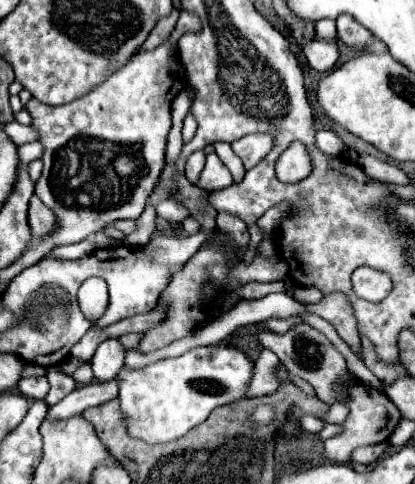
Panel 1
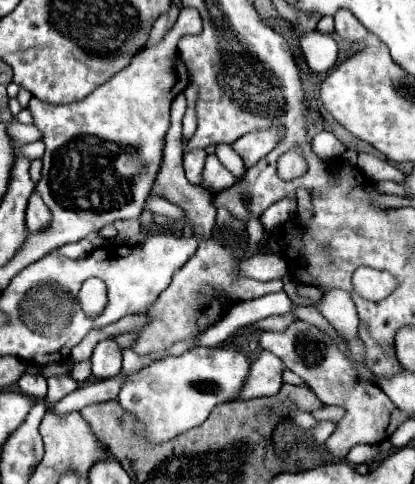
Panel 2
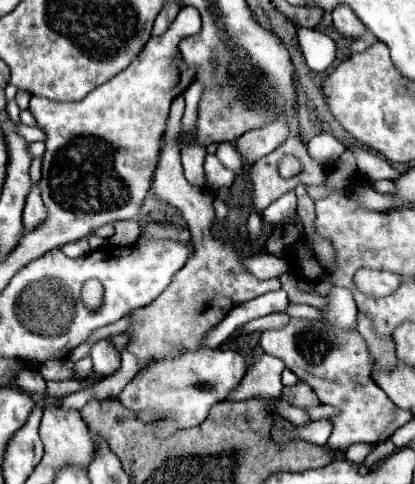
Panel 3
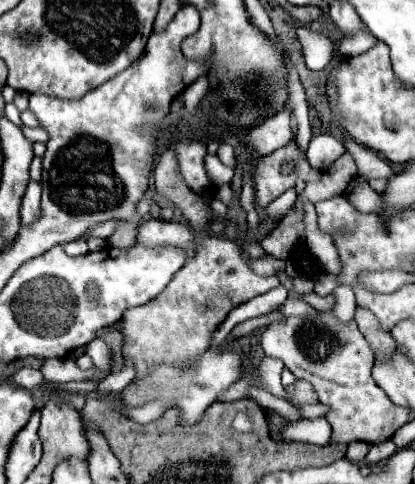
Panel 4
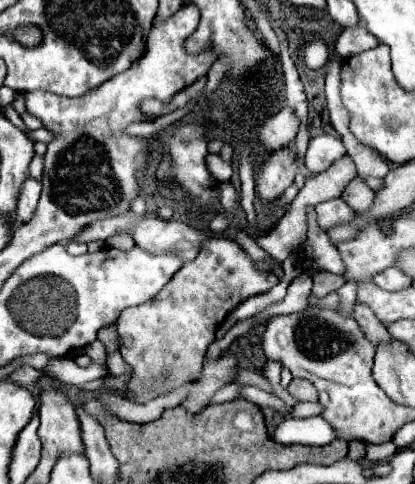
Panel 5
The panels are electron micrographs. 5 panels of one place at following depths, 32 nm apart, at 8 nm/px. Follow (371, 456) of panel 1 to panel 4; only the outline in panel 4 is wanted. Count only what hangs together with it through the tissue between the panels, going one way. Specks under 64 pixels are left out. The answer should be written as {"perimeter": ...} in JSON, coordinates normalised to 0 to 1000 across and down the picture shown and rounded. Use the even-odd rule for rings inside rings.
{"perimeter":[[[848,913],[848,917],[839,917],[839,934],[834,934],[834,946],[839,950],[848,950],[848,955],[867,955],[867,950],[877,950],[877,942],[887,938],[887,917],[877,917],[877,913]]]}

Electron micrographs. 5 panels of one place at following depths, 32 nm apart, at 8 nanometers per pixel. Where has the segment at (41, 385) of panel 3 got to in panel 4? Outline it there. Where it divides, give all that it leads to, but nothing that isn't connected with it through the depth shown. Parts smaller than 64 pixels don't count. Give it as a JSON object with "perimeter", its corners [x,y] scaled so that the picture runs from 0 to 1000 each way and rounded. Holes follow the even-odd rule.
{"perimeter":[[[58,756],[58,760],[48,760],[48,764],[39,764],[29,773],[29,785],[34,785],[34,793],[43,793],[53,802],[77,806],[77,802],[92,802],[106,789],[106,777],[101,777],[96,764],[82,764],[82,760]]]}

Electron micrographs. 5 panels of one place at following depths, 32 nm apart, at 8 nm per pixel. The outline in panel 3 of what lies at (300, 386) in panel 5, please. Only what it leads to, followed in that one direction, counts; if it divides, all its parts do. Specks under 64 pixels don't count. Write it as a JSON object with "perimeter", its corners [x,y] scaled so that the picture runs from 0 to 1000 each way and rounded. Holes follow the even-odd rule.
{"perimeter":[[[718,789],[708,798],[689,798],[684,814],[680,814],[680,826],[689,826],[704,839],[718,839],[718,843],[742,843],[742,839],[771,835],[761,814],[757,814],[757,806],[737,789]]]}

